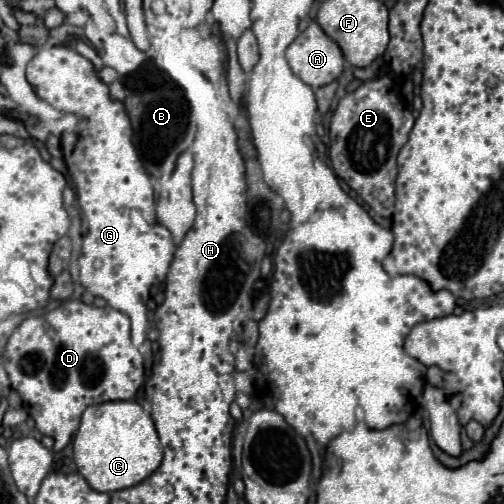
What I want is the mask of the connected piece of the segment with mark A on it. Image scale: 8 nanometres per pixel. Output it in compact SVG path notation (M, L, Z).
M310 22L310 26L290 44L286 60L292 72L314 90L340 78L344 68L342 50L318 22Z

